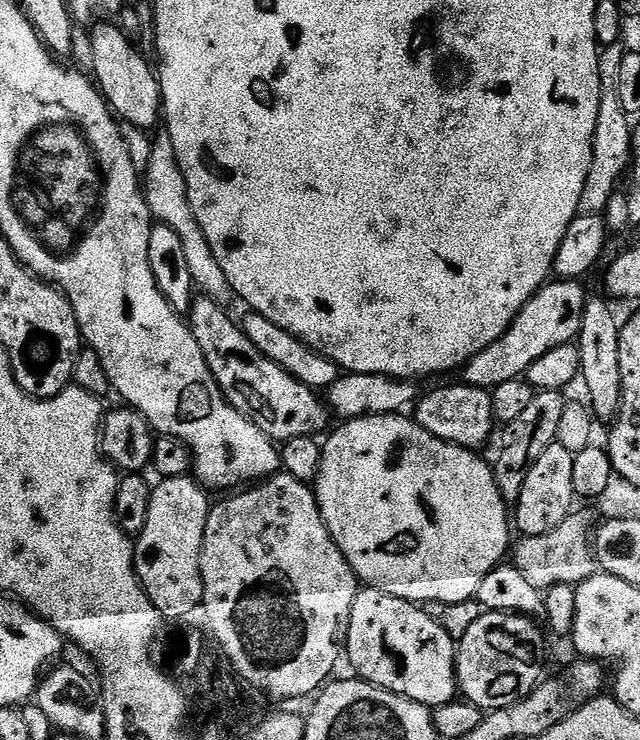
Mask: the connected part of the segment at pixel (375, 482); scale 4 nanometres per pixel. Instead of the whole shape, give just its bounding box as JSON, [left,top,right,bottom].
[314,414,510,606]

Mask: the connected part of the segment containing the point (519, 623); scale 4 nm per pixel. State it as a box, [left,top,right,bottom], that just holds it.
[456,611,544,712]

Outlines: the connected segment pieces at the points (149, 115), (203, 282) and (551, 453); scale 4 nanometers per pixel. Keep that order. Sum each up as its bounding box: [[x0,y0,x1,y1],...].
[[91,22,162,130],[142,132,234,305],[514,442,577,537]]

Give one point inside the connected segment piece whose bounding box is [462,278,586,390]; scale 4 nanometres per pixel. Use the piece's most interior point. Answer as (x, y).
(553, 317)

